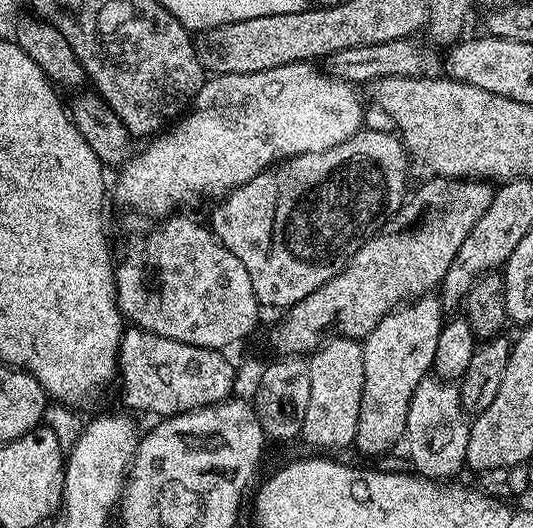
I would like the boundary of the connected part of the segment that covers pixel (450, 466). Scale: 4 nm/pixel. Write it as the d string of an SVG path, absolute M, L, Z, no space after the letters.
M425 377L418 389L414 389L410 409L406 417L406 429L403 442L408 443L408 455L412 458L415 474L426 479L448 481L460 470L465 470L468 458L469 420L466 418L466 408L460 402L460 388L455 382L439 377Z

